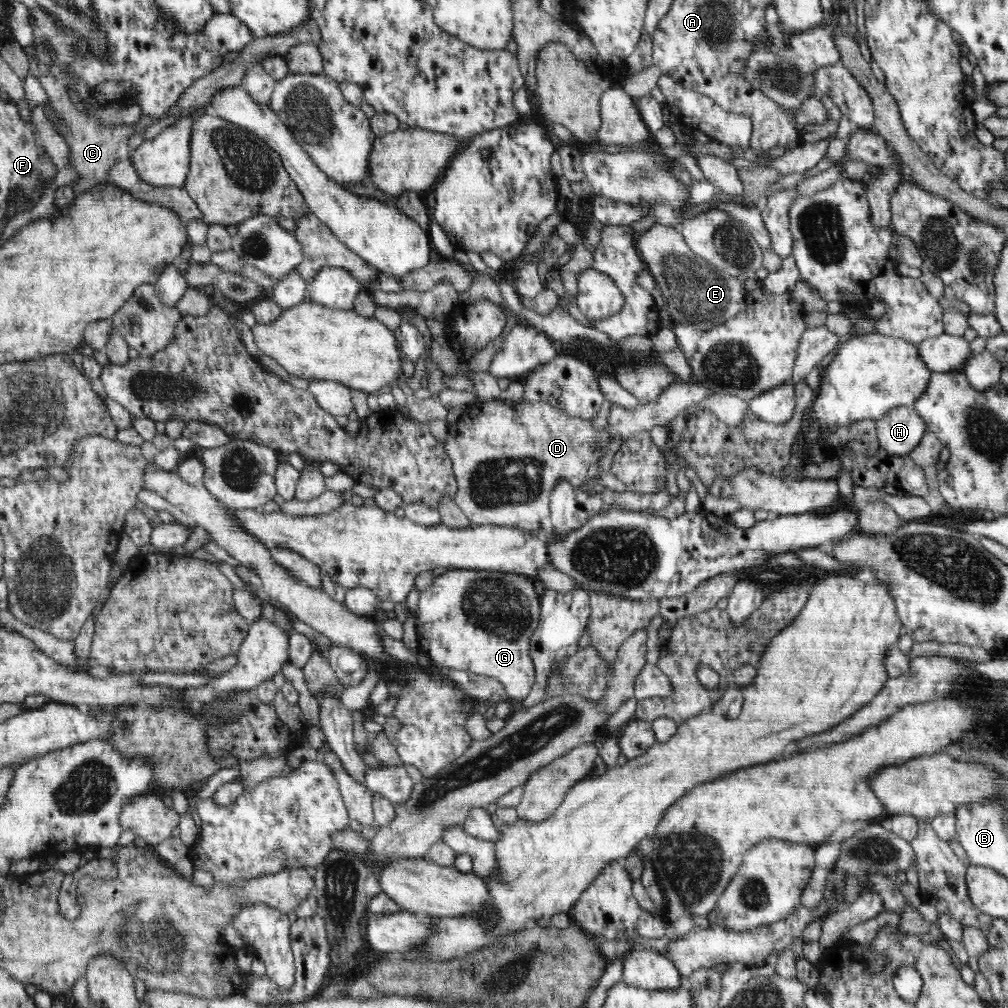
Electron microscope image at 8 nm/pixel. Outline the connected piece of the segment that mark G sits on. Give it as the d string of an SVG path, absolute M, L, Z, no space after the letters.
M449 569L434 578L434 582L422 591L419 596L418 610L416 613L416 629L419 636L420 649L427 657L442 667L454 670L466 670L474 672L474 674L482 674L482 676L492 676L504 685L506 693L512 699L524 699L532 691L532 686L535 684L536 671L534 670L534 662L531 658L531 639L532 634L535 634L539 626L539 617L541 613L541 596L534 589L532 579L525 575L518 575L500 571L490 570L464 570L464 569Z

